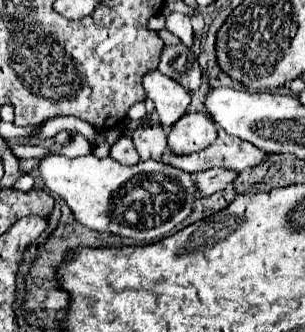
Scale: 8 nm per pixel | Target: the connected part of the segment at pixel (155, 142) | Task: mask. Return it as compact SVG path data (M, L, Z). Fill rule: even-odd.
M143 123L133 131L133 143L141 157L141 161L161 161L165 149L167 149L167 133L159 123Z

